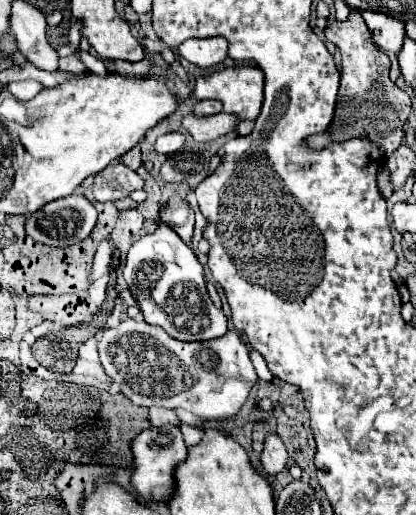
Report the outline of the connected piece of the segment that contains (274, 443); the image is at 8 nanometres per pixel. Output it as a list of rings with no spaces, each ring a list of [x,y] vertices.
[[[269,433],[265,437],[265,449],[261,453],[261,463],[263,463],[263,469],[271,475],[285,469],[287,449],[285,449],[285,445],[277,433]]]

